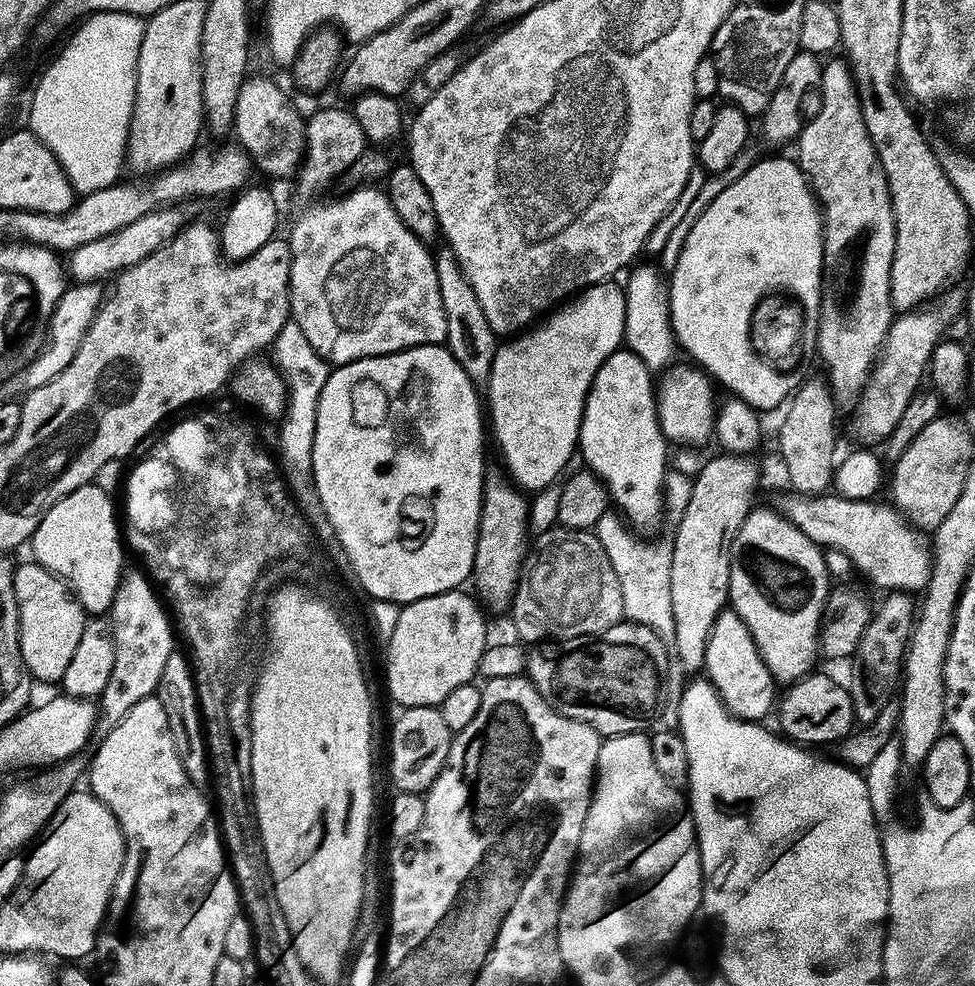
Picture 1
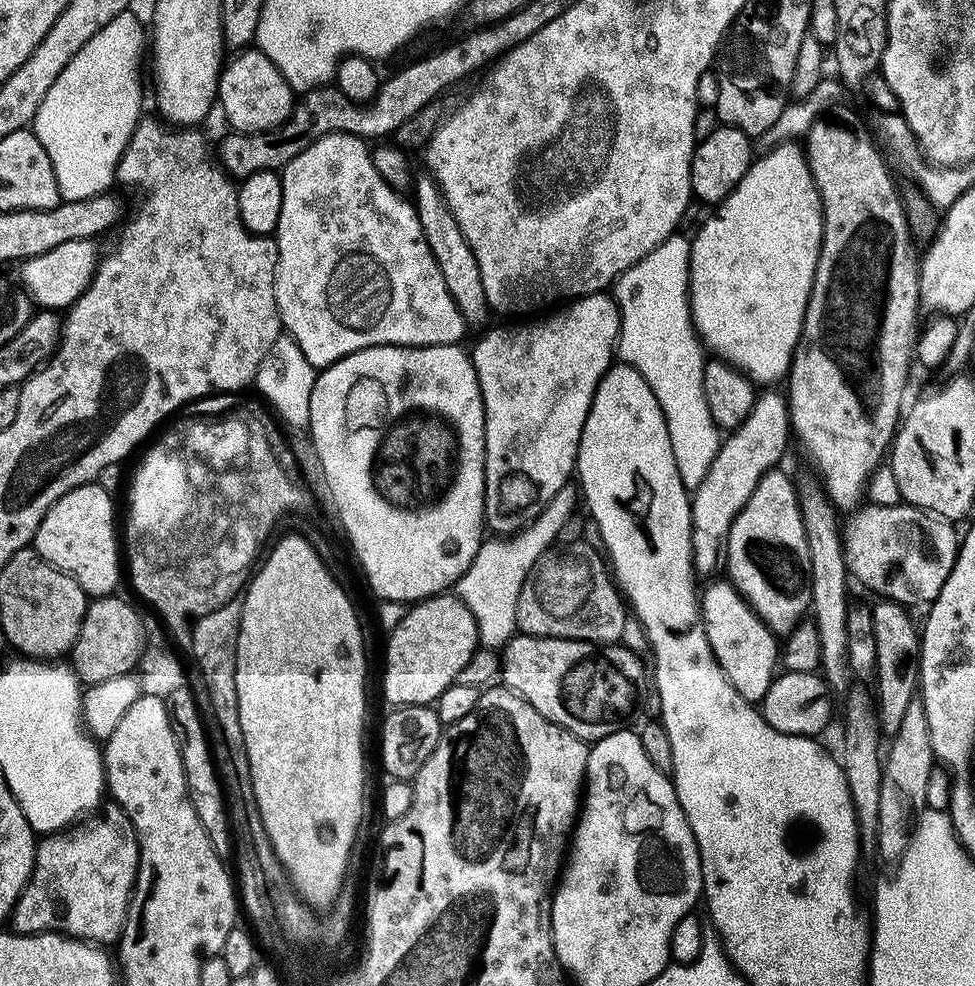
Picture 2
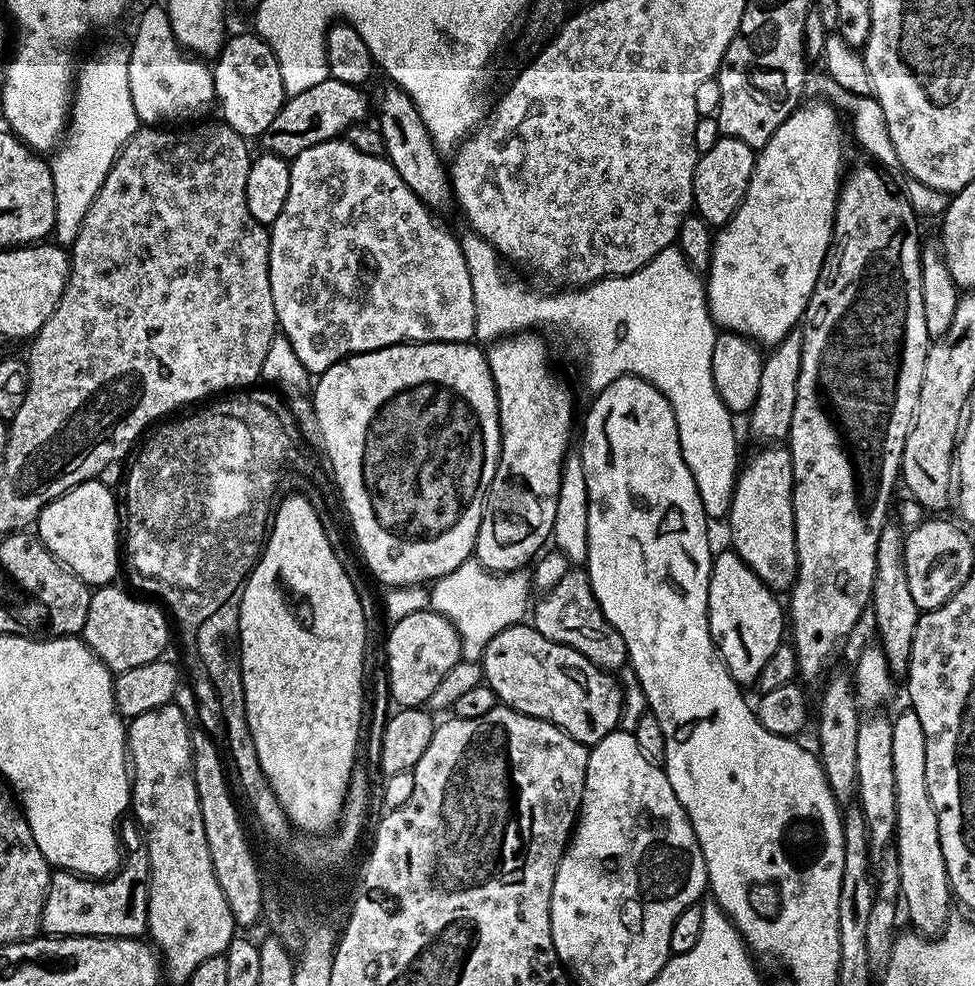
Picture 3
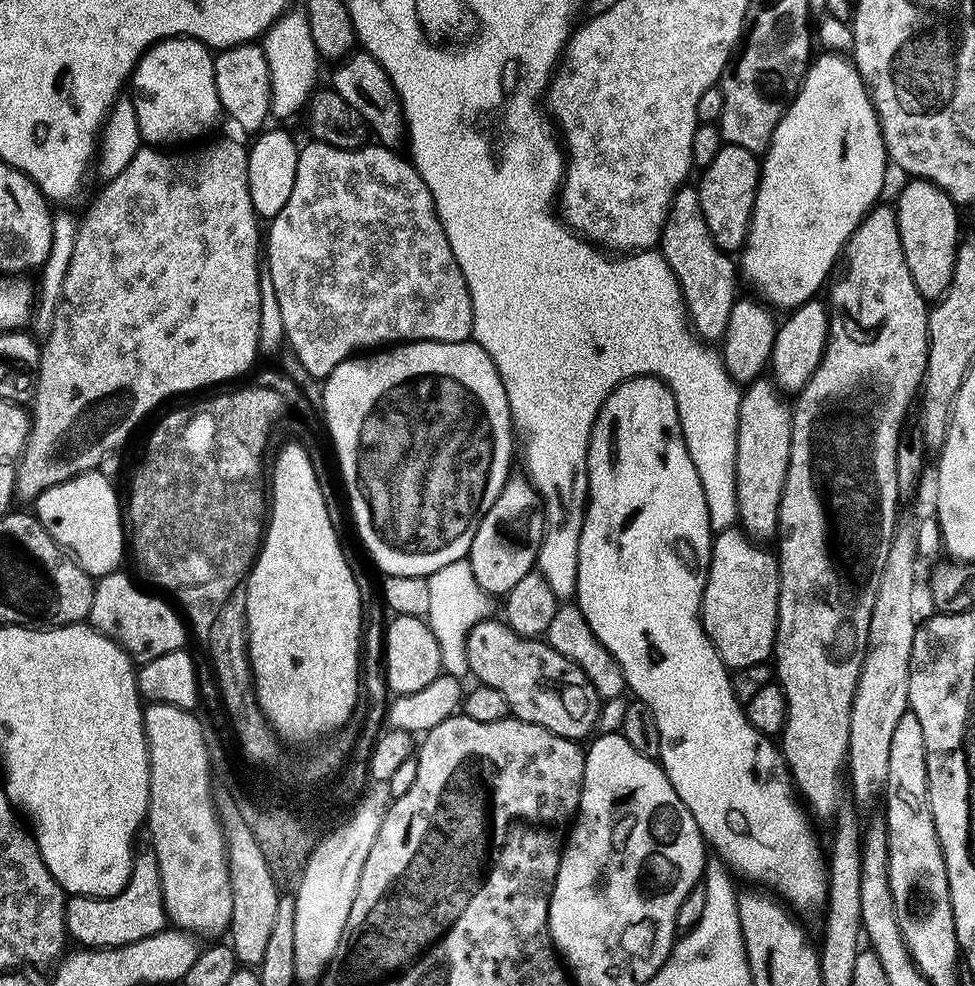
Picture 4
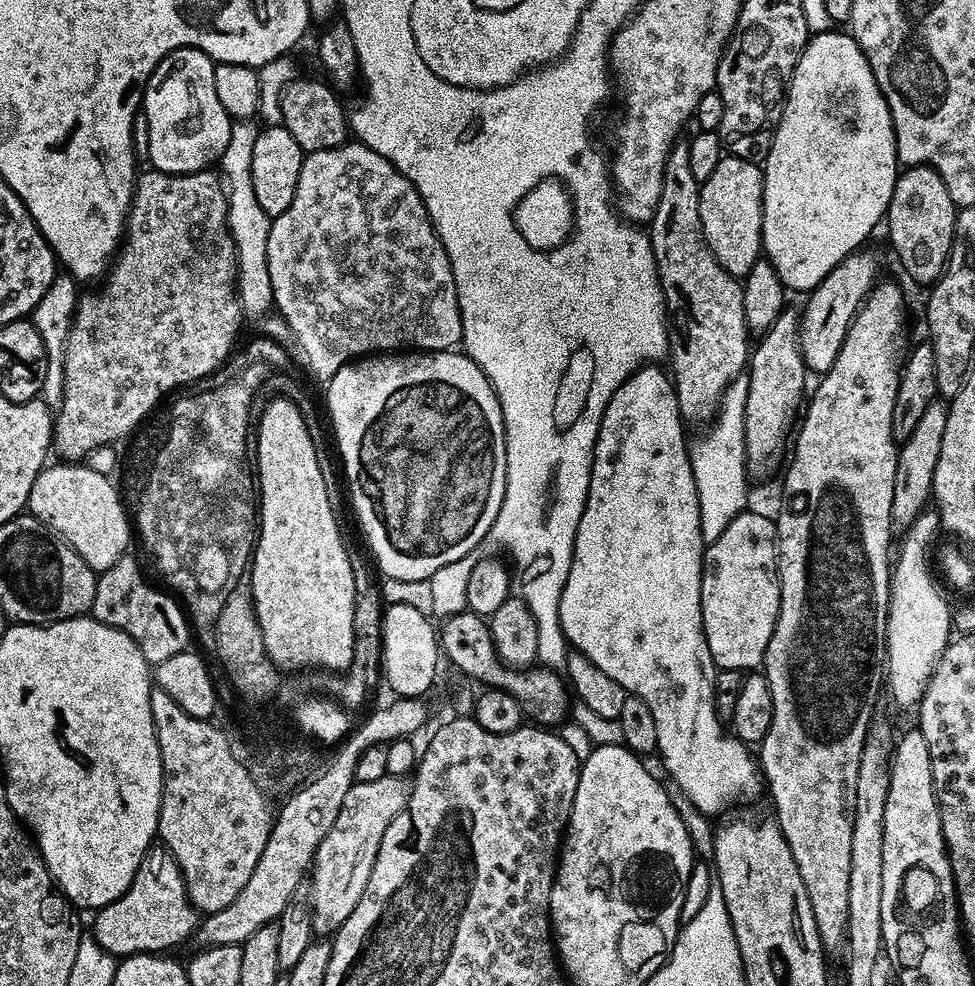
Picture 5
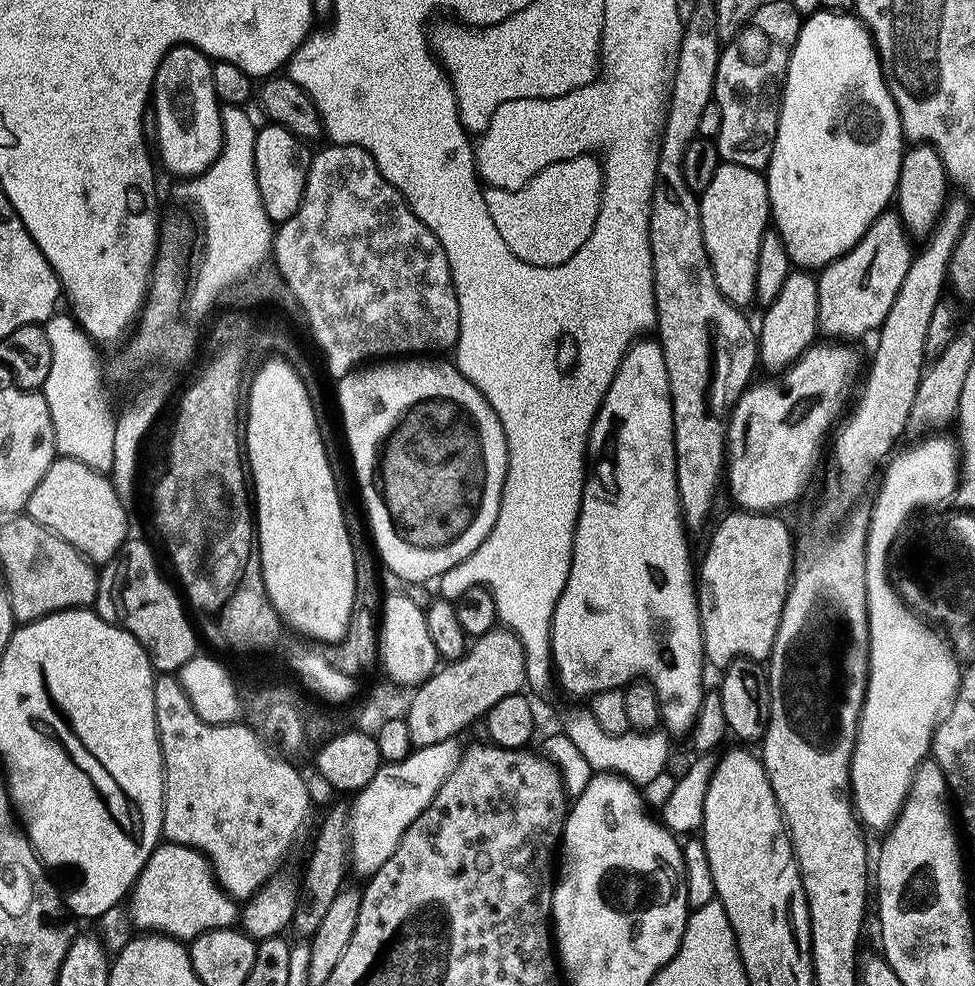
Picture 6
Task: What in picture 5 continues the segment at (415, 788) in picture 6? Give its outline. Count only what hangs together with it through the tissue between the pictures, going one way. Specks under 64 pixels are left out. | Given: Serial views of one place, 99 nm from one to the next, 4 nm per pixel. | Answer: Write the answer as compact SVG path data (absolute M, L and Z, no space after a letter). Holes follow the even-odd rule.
M386 775L374 782L357 782L353 784L350 794L346 794L346 802L342 802L342 810L338 810L338 818L334 818L334 826L330 826L330 834L326 834L326 838L322 838L310 869L312 914L317 933L328 934L339 928L342 921L354 910L354 906L358 906L358 902L366 890L370 870L374 870L378 846L382 846L382 834L386 834L386 826L390 826L390 822L394 822L394 818L408 803L410 788L407 783L405 785L404 783L405 781L401 777Z

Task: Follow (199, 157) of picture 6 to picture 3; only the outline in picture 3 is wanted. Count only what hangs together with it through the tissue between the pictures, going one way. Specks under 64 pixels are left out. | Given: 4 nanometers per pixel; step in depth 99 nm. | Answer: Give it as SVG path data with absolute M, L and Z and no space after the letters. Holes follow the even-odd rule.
M163 7L160 8L148 8L140 16L140 21L136 24L136 37L133 38L132 44L128 48L128 77L130 78L130 98L134 102L134 110L136 111L136 119L141 125L144 126L164 126L167 125L167 120L184 120L180 122L188 122L193 119L191 118L195 112L200 112L204 107L209 103L210 105L216 99L216 87L214 86L214 78L212 77L213 69L208 68L203 59L197 58L195 55L189 54L180 47L180 44L177 43L172 33L172 27L168 21L167 11Z

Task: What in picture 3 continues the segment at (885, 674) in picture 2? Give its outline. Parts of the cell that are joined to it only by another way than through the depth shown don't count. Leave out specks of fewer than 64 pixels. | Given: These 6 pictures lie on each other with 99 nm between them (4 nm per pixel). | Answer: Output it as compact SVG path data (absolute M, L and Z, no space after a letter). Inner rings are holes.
M894 520L885 521L878 540L878 554L876 555L875 582L872 587L870 610L874 612L874 620L878 630L878 640L884 652L888 668L893 677L902 678L907 675L909 658L913 648L914 630L920 617L920 611L912 592L908 587L908 578L904 566L903 527Z

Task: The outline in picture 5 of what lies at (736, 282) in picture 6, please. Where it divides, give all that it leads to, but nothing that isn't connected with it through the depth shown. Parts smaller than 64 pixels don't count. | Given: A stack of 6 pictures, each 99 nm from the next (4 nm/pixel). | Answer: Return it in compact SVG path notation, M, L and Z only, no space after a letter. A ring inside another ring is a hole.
M725 154L721 156L718 166L714 170L714 174L710 174L710 178L706 178L706 182L700 186L700 201L698 202L698 210L702 214L702 230L706 234L706 242L710 246L710 250L714 254L714 258L718 262L718 266L726 269L730 275L742 278L750 270L750 266L754 266L756 260L761 259L762 245L764 239L762 238L762 214L764 213L764 173L761 165L754 160L747 160L746 158L738 158L734 154Z

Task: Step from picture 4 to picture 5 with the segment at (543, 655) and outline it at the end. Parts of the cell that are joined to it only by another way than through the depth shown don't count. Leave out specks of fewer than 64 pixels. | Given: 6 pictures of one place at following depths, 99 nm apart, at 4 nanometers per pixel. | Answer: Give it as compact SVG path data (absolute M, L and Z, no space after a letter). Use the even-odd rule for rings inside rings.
M463 611L449 616L438 628L438 639L443 655L461 672L472 680L481 680L481 685L501 688L509 692L520 703L525 717L532 716L537 725L556 726L569 715L570 692L555 680L553 673L543 666L532 666L527 670L509 667L500 659L499 652L492 640L489 621L483 616L475 616ZM569 696L569 700L568 700ZM565 716L565 717L563 717ZM554 724L554 725L552 725Z

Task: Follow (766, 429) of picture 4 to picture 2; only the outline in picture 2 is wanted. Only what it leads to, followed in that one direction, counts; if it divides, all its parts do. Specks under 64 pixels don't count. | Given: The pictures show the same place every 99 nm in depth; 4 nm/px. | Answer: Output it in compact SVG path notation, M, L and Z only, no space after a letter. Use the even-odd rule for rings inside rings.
M769 470L758 482L754 494L746 506L734 518L728 535L726 549L727 579L740 591L744 601L762 618L773 633L788 634L809 611L812 602L812 574L810 550L807 549L806 530L803 528L799 502L796 500L796 485L793 477L779 470Z

